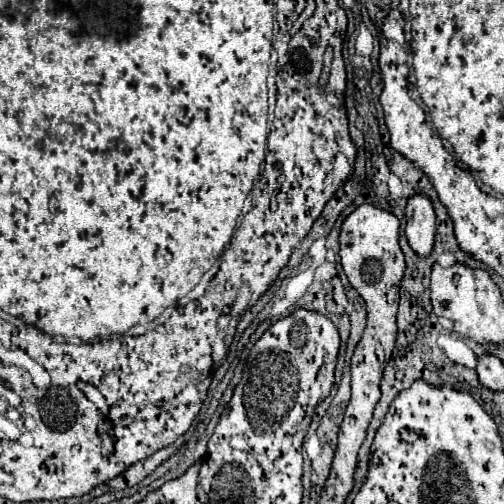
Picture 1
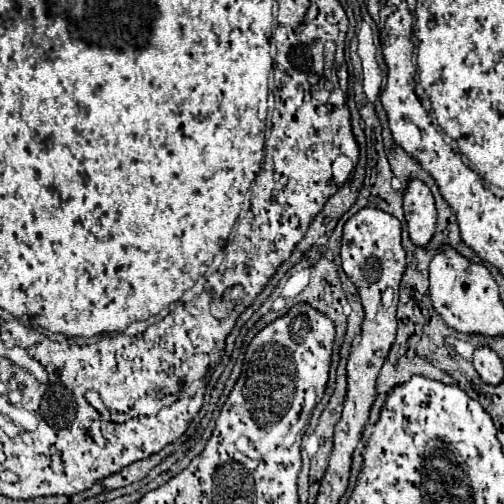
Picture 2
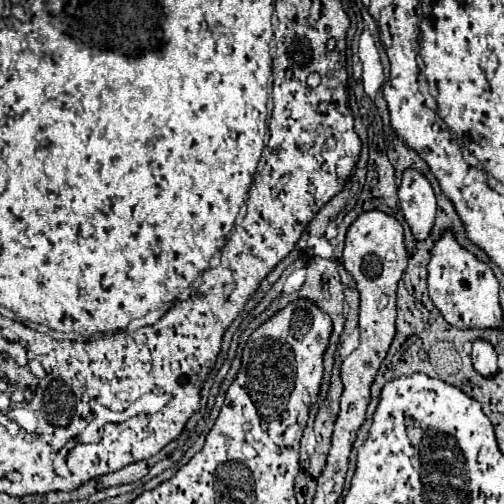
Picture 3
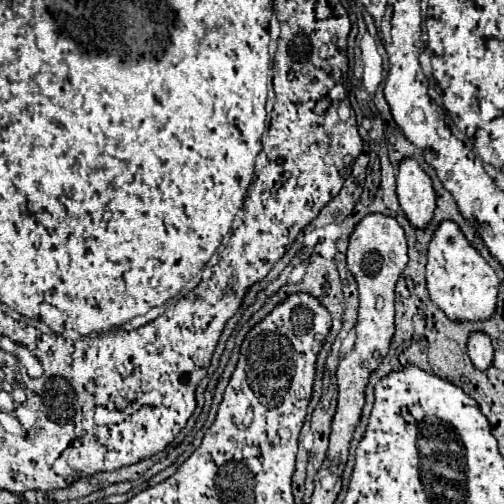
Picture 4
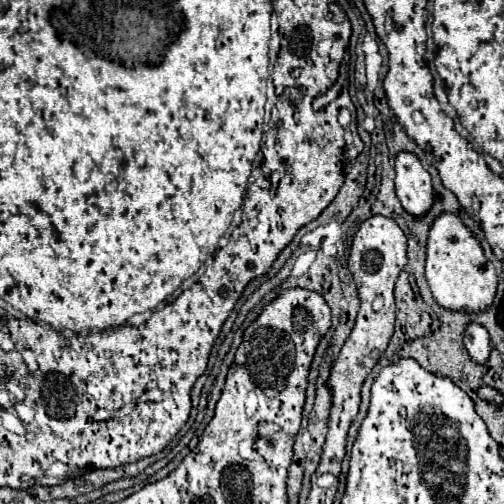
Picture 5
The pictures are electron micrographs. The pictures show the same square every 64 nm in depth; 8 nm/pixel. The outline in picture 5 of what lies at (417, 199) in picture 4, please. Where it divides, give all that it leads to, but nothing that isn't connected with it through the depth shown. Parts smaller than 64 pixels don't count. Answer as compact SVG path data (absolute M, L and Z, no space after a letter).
M398 152L394 158L396 196L406 212L422 216L432 206L432 182L418 156L412 152Z

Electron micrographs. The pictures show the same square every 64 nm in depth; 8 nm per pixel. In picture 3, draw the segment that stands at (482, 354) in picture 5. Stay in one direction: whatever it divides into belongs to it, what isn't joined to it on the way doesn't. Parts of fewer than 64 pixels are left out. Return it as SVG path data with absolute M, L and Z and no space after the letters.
M474 340L472 342L472 364L482 376L492 376L498 372L496 366L496 350L488 340Z

